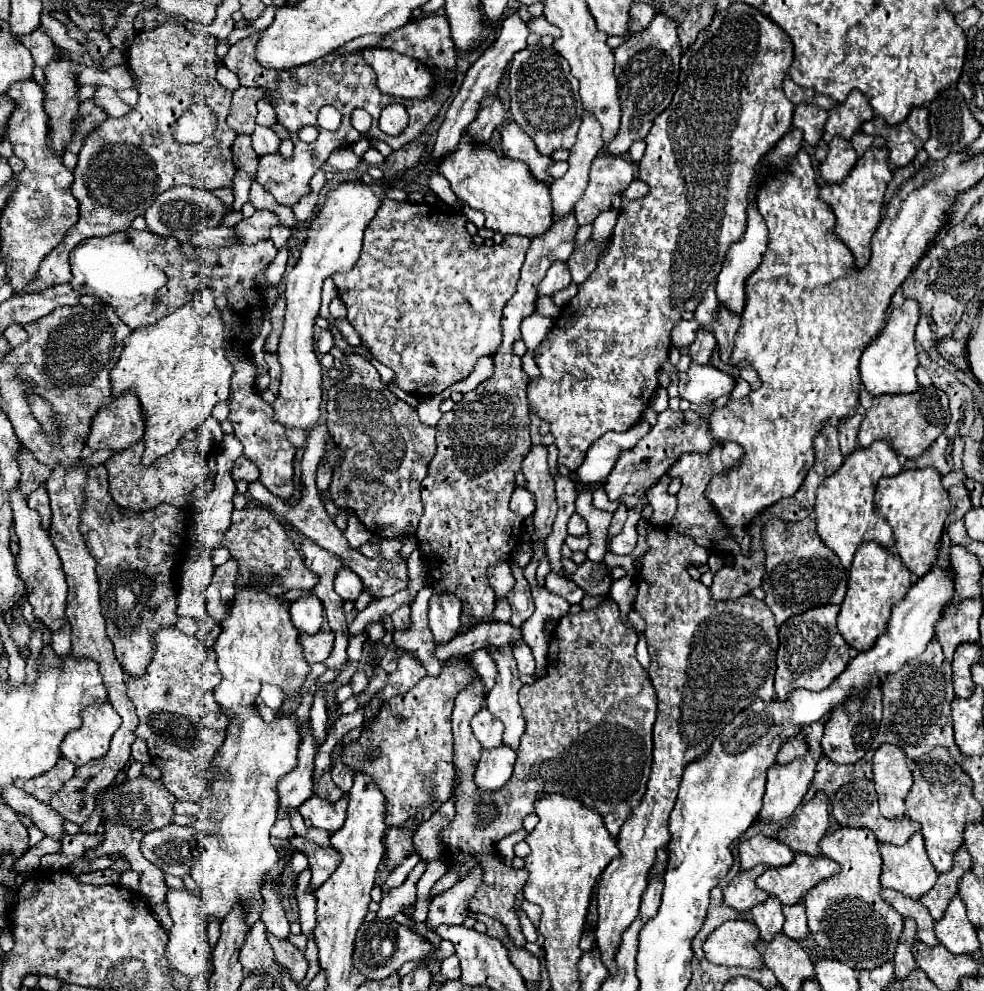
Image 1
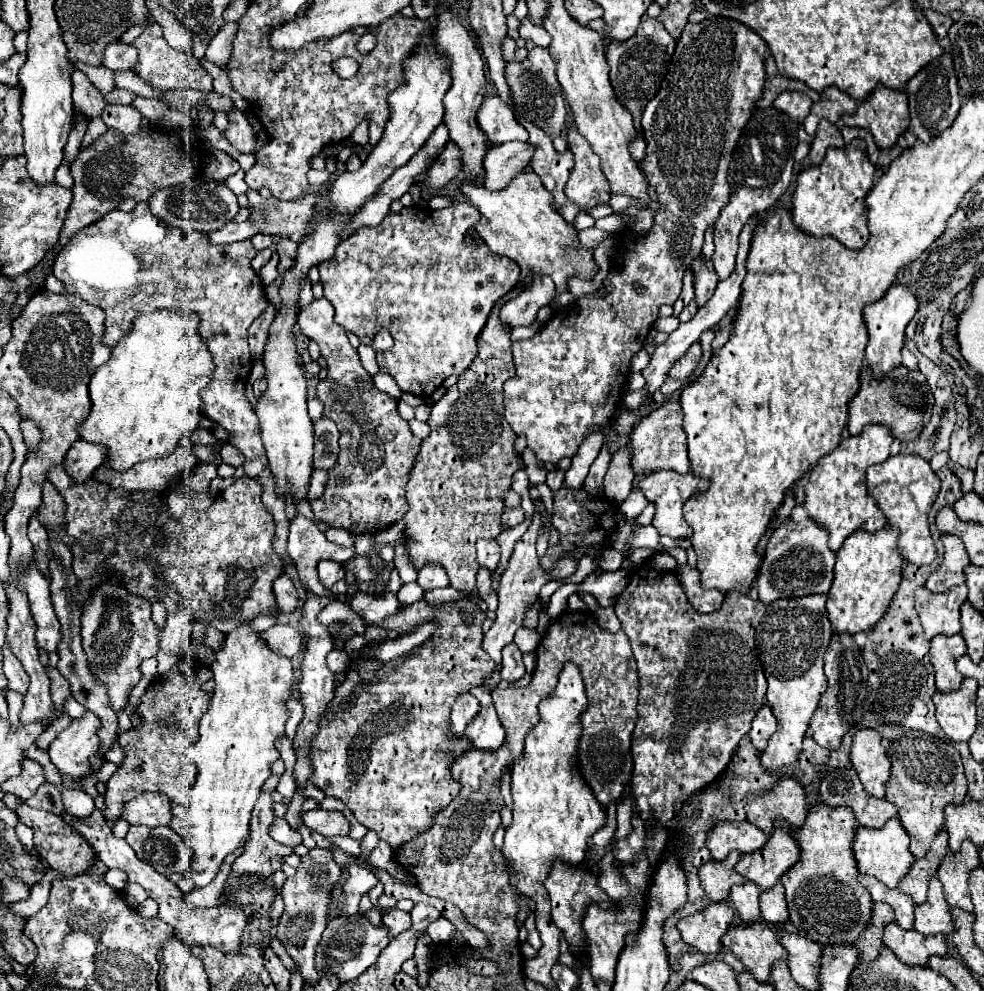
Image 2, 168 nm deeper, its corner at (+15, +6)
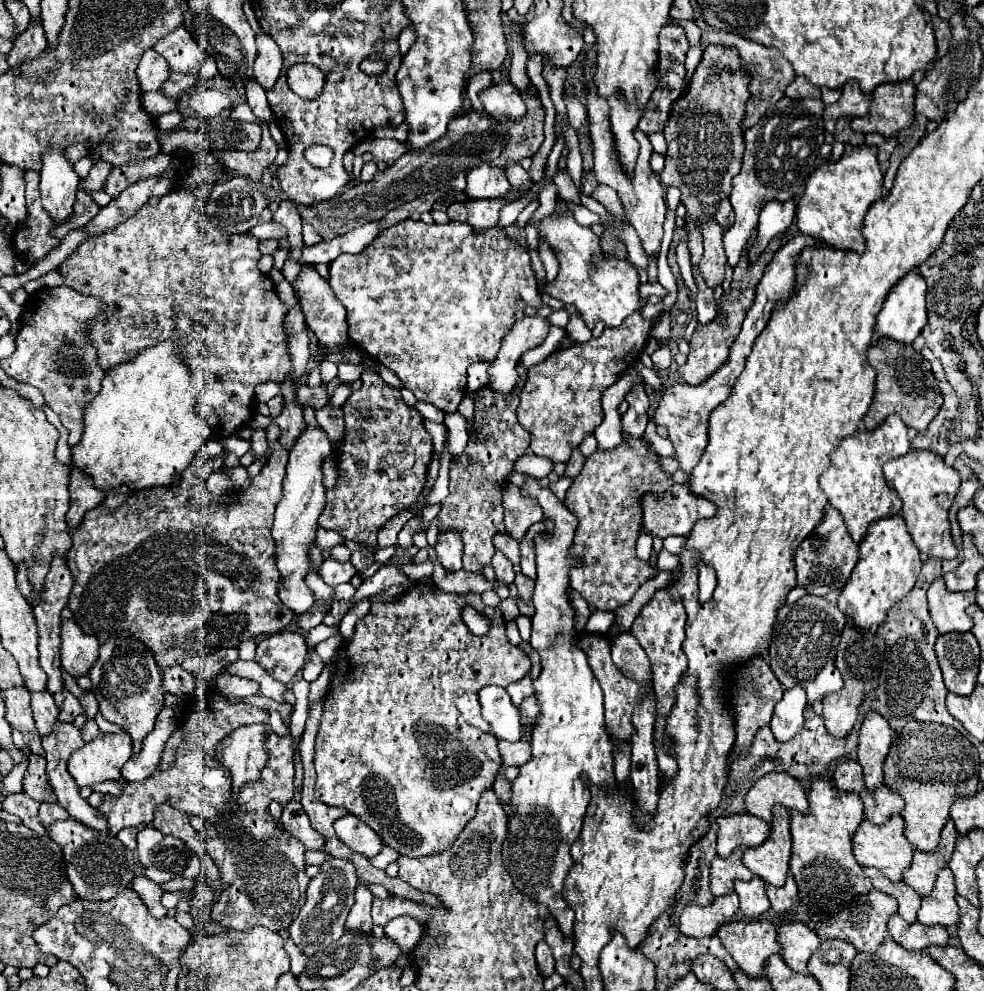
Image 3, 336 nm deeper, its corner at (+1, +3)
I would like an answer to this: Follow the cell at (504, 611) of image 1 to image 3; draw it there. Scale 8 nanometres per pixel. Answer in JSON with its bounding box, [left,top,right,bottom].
[491,550,515,586]

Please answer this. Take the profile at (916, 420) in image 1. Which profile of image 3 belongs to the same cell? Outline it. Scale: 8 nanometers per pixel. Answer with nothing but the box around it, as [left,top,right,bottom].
[863,338,941,432]

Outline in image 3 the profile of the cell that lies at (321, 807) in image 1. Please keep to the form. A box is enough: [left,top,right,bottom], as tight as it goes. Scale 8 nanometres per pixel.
[335,814,383,858]

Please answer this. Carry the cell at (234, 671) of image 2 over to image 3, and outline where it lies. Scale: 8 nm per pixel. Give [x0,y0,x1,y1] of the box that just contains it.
[217,724,267,792]

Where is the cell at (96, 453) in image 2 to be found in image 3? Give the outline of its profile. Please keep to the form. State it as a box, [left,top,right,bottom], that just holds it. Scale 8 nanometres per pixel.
[67,468,105,528]

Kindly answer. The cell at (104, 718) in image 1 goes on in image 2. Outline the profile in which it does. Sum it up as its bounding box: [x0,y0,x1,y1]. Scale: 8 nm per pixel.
[49,713,99,777]

